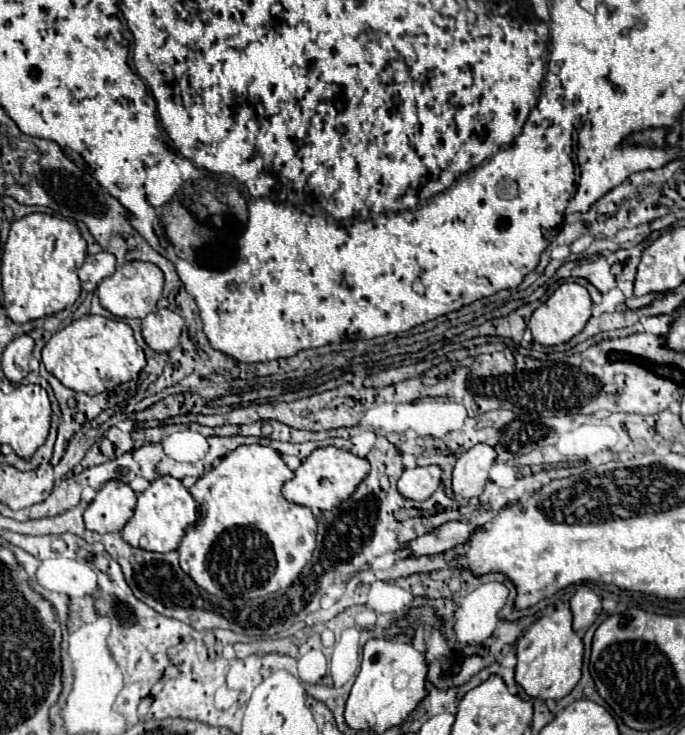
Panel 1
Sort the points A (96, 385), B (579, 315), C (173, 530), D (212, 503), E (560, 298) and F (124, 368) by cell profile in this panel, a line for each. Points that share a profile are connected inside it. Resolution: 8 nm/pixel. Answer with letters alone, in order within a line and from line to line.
A F
B E
C
D

